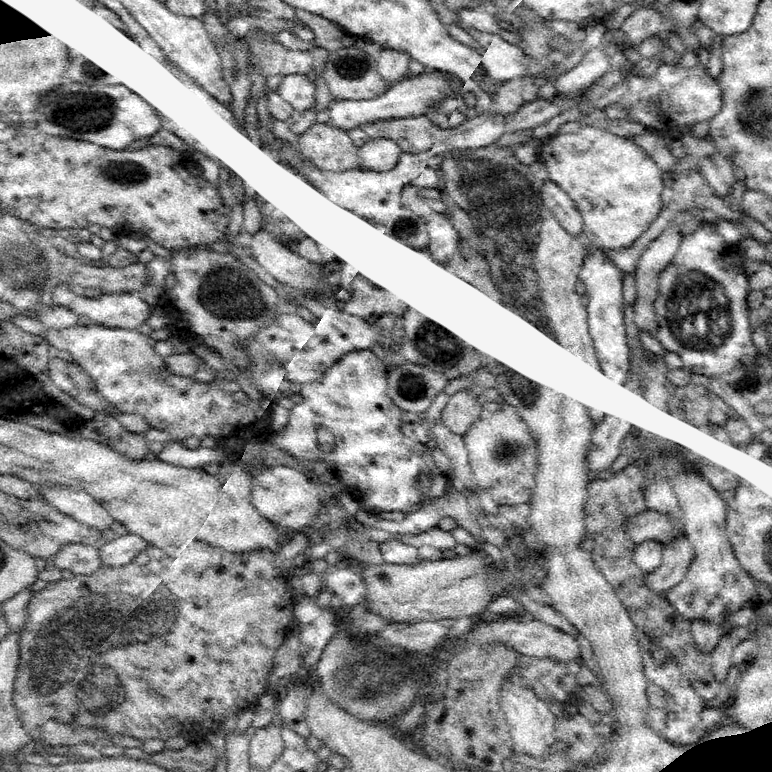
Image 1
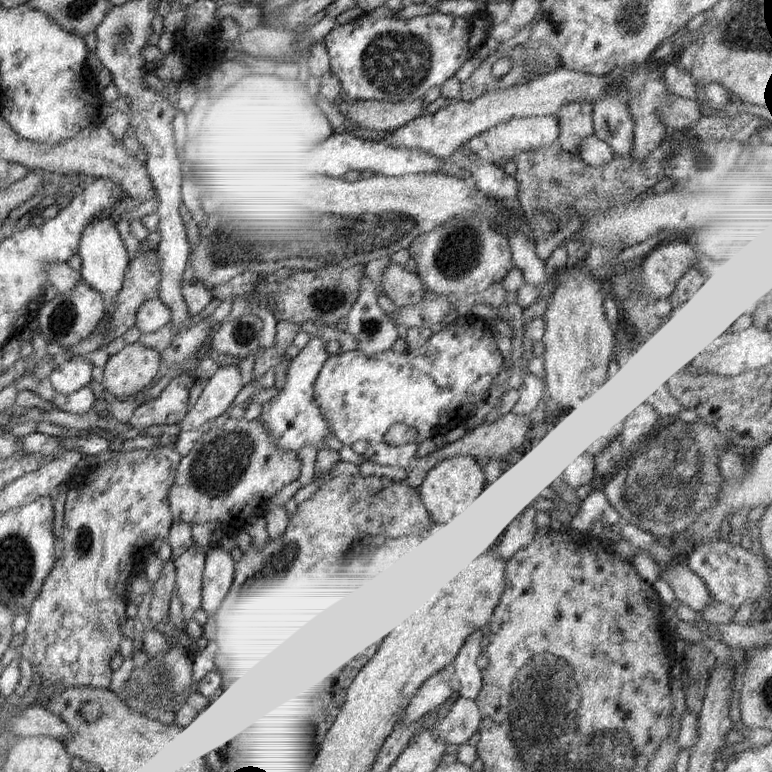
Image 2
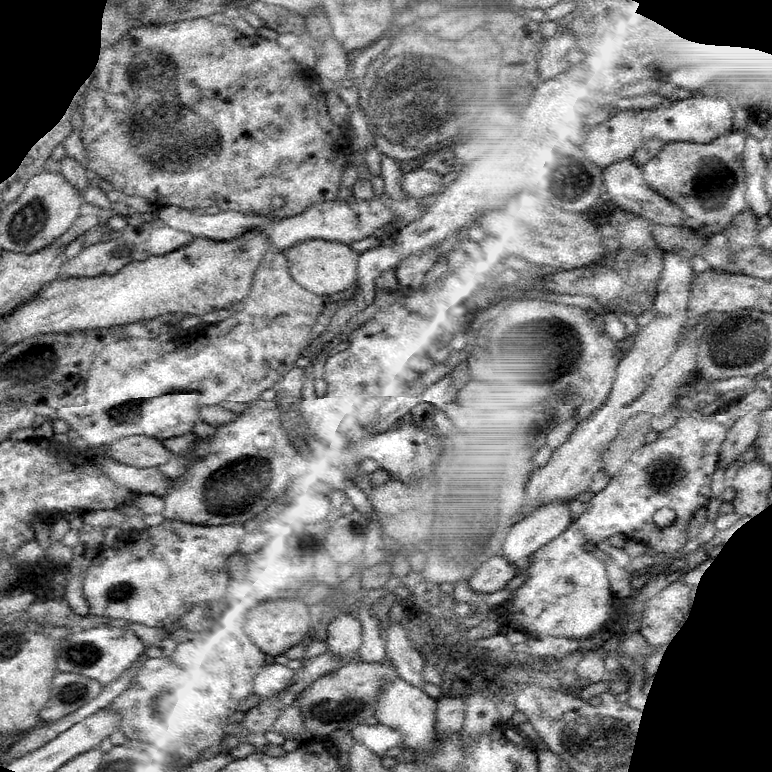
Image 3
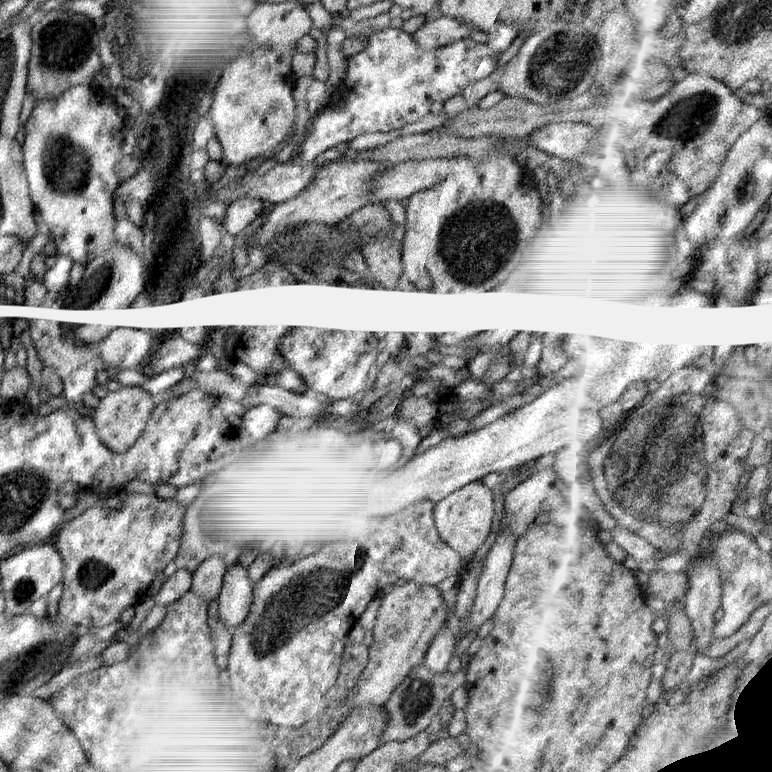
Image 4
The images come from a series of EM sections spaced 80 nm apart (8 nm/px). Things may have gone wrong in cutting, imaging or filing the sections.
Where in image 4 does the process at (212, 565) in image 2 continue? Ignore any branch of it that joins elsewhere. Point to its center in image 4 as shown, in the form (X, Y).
(235, 596)

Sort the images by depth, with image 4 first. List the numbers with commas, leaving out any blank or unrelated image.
4, 3, 2, 1

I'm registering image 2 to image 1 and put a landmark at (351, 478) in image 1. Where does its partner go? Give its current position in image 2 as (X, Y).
(446, 421)

